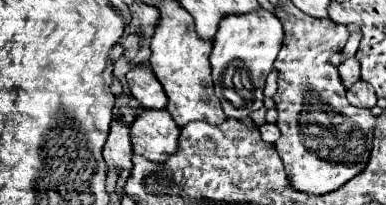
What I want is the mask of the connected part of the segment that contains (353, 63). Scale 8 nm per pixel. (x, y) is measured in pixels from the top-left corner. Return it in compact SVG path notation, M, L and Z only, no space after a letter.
M355 56L347 58L343 64L337 66L341 82L345 88L351 88L351 84L355 84L361 78L361 70L359 70L359 60Z

